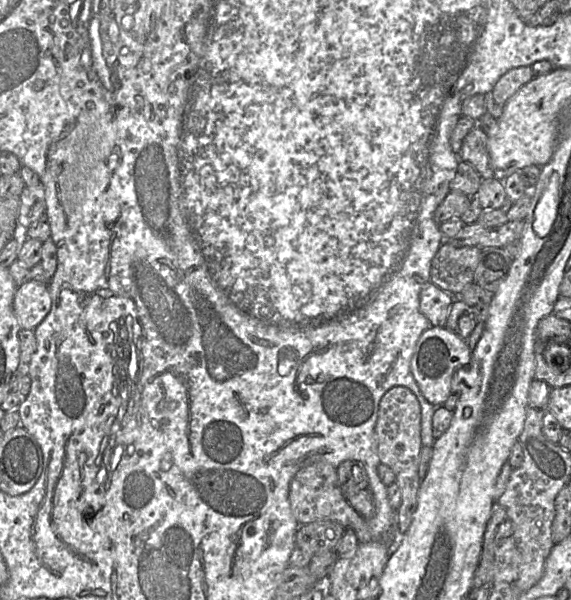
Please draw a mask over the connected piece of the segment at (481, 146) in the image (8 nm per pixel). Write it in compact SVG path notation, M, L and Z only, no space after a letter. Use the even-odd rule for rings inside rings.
M479 127L474 128L466 135L459 152L460 161L471 164L479 173L483 181L495 178L487 150L488 135Z

